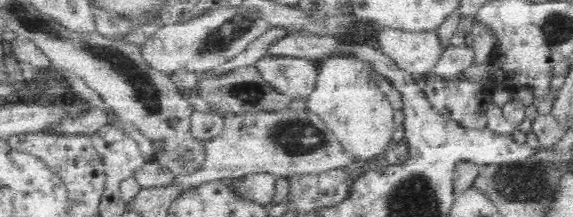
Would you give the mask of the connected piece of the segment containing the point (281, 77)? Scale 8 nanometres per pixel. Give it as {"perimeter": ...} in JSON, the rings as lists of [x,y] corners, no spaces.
{"perimeter":[[[264,55],[257,63],[257,70],[272,89],[291,100],[308,102],[315,90],[319,66],[306,58]]]}

